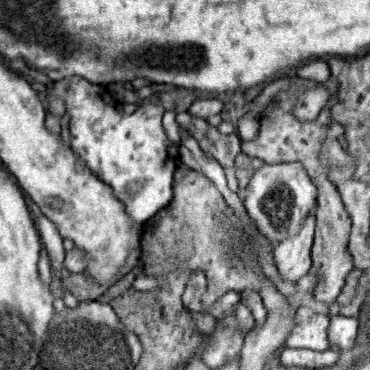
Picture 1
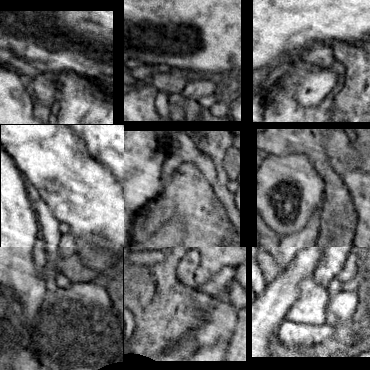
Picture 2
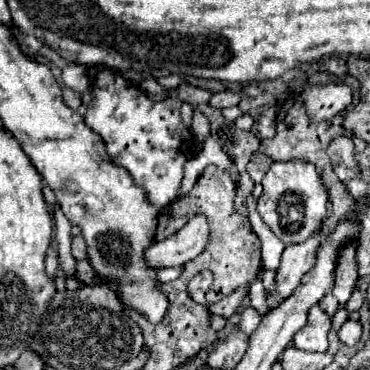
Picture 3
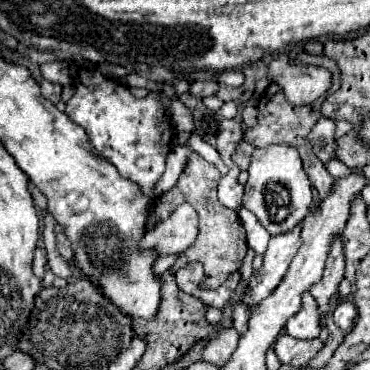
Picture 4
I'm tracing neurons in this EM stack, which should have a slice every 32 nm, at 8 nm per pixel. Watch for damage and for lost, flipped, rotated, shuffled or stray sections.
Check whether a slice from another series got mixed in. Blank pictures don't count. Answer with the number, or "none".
none

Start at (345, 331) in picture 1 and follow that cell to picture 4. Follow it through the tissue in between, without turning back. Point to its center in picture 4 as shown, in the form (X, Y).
(344, 316)

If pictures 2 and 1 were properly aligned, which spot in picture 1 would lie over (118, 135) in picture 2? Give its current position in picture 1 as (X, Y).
(120, 151)

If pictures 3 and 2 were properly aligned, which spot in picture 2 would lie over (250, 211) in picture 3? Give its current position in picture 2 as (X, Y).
(227, 207)

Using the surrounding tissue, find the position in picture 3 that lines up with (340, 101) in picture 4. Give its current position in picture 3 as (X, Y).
(359, 117)

